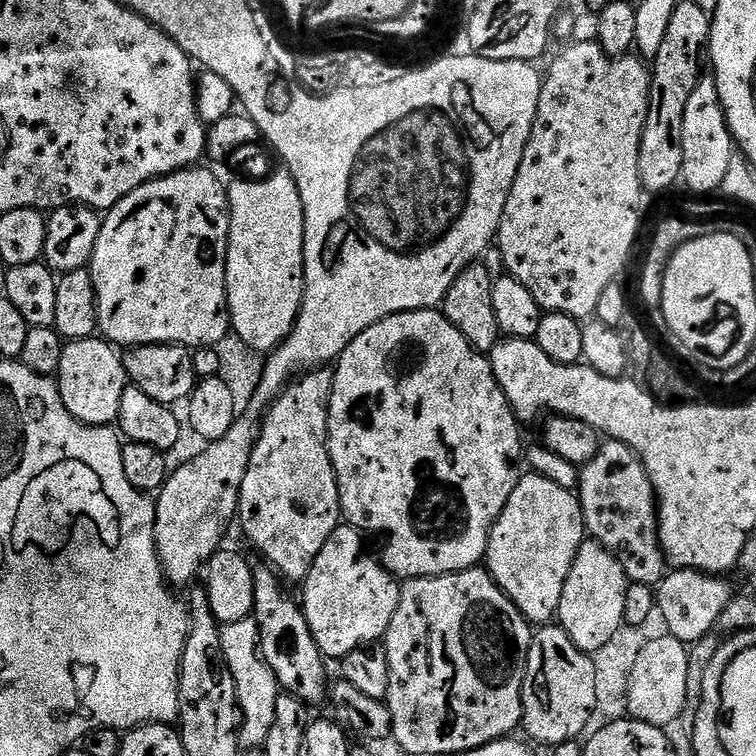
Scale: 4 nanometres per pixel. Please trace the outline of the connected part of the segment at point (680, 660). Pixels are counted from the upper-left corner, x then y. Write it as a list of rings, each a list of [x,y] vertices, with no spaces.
[[[661,634],[640,644],[638,649],[637,661],[629,674],[627,715],[638,722],[664,729],[668,722],[681,718],[687,706],[690,648],[678,638]]]

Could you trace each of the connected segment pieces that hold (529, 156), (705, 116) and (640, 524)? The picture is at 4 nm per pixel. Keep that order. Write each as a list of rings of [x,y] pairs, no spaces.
[[[597,41],[577,44],[569,43],[569,47],[548,68],[548,76],[543,77],[538,98],[538,110],[534,118],[534,126],[530,138],[526,142],[526,150],[522,154],[522,166],[518,166],[518,174],[514,178],[514,186],[510,190],[510,198],[506,198],[506,206],[502,214],[500,228],[496,232],[495,247],[500,247],[500,260],[504,263],[503,271],[512,276],[522,286],[530,290],[531,297],[545,313],[557,312],[573,316],[575,320],[584,322],[595,317],[598,302],[602,299],[606,286],[610,282],[620,280],[620,271],[628,264],[632,256],[632,247],[636,244],[636,235],[640,232],[640,219],[644,216],[644,183],[640,177],[640,143],[644,137],[644,127],[650,106],[652,93],[652,73],[649,65],[639,55],[611,56],[602,50]]]
[[[711,75],[700,77],[690,102],[686,102],[686,118],[682,118],[682,184],[692,192],[717,192],[724,186],[724,179],[734,159],[734,141],[728,128],[719,86]]]
[[[605,439],[596,457],[580,468],[578,495],[585,533],[618,558],[629,581],[651,586],[662,583],[670,565],[660,545],[656,492],[633,448],[620,440]]]

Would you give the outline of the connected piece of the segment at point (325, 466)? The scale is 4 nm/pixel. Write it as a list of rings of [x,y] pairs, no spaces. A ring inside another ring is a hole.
[[[325,366],[305,371],[277,396],[271,408],[264,413],[260,437],[250,454],[246,478],[242,478],[238,528],[261,552],[263,559],[285,581],[303,582],[308,577],[314,558],[326,546],[326,538],[342,523],[338,482],[328,453],[328,403],[332,393],[333,369]]]

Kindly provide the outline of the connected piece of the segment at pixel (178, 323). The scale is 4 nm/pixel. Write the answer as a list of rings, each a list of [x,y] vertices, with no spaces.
[[[193,166],[187,170],[172,172],[169,176],[159,176],[156,180],[138,186],[126,198],[107,209],[100,222],[98,242],[94,242],[94,254],[90,271],[96,291],[96,309],[99,335],[113,346],[127,350],[143,344],[183,344],[189,350],[210,348],[223,345],[223,340],[230,336],[230,317],[228,314],[228,295],[226,294],[226,254],[228,253],[228,235],[230,234],[230,210],[228,209],[228,189],[225,181],[220,181],[205,166]]]

